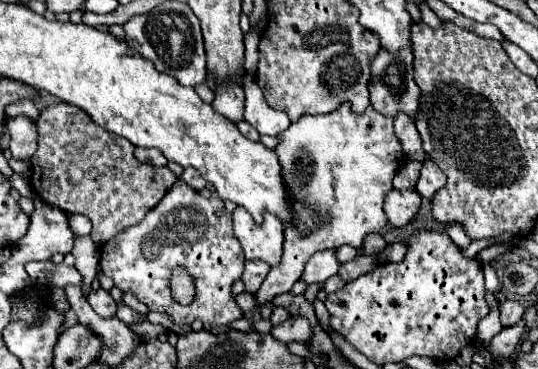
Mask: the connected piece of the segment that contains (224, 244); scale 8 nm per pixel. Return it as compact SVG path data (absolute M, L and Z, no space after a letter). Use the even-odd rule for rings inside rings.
M178 180L160 206L152 208L140 224L130 226L124 234L116 234L100 252L102 272L114 280L120 292L132 292L150 312L168 314L178 326L190 326L200 320L216 328L242 318L242 310L234 302L232 282L242 276L246 258L232 232L232 216L218 196L206 200L184 180ZM174 268L186 268L194 280L196 294L188 306L172 298L170 278Z

